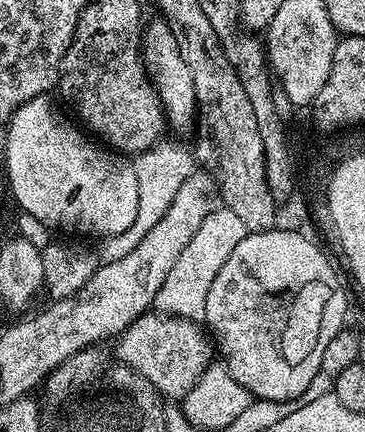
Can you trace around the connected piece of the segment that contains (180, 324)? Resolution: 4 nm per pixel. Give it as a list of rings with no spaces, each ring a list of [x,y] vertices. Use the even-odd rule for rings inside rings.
[[[147,312],[140,315],[124,333],[118,335],[116,345],[117,361],[131,366],[140,376],[148,379],[166,400],[185,398],[186,393],[212,365],[212,342],[207,331],[192,319],[180,318],[174,314]]]

